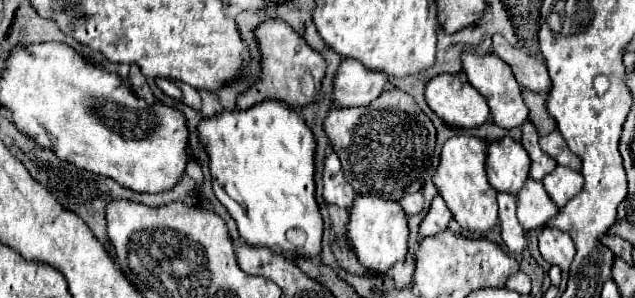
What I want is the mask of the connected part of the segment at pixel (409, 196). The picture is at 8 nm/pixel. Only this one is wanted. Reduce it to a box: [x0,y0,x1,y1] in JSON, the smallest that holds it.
[398,191,424,215]

